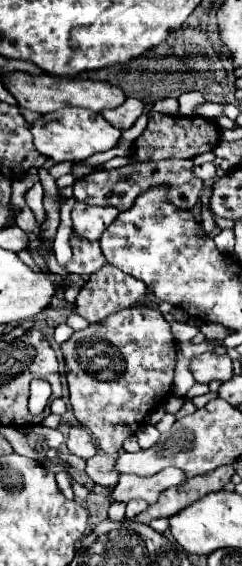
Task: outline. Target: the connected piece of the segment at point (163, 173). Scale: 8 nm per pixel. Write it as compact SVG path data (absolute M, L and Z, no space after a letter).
M161 159L161 161L143 161L143 163L119 167L119 169L109 169L109 171L103 169L103 171L91 173L89 177L77 179L73 189L75 189L77 201L85 201L89 205L109 205L119 211L125 211L133 205L137 193L147 191L149 187L155 187L159 183L165 183L171 187L169 199L173 201L175 207L185 209L185 211L191 211L197 205L197 201L201 199L201 191L205 187L203 181L193 173L193 161Z

